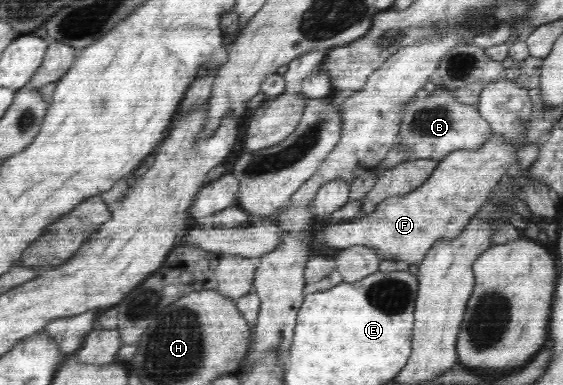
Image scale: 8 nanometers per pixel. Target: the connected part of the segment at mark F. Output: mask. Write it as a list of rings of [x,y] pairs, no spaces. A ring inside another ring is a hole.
[[[495,135],[482,149],[456,150],[439,162],[435,173],[423,186],[404,196],[388,197],[370,214],[357,219],[316,228],[314,238],[320,246],[350,248],[362,245],[372,249],[380,260],[405,260],[415,268],[440,240],[454,240],[488,202],[490,193],[506,172],[517,167],[518,151],[508,139]]]

